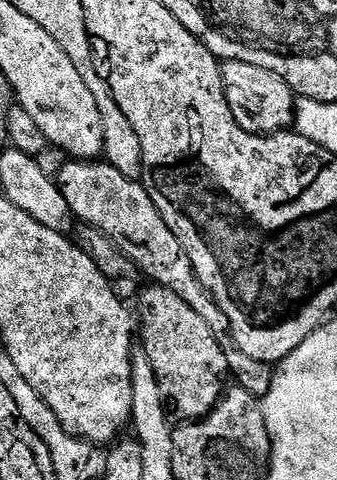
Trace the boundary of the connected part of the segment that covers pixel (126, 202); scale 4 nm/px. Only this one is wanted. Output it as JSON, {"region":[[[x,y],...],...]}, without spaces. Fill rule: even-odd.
{"region":[[[70,159],[67,162],[58,175],[56,174],[56,182],[67,200],[71,214],[77,219],[79,217],[83,226],[103,233],[134,264],[139,274],[147,273],[153,284],[176,291],[176,295],[180,295],[180,299],[184,299],[184,303],[188,303],[188,307],[192,307],[192,311],[196,311],[196,315],[202,316],[204,323],[212,327],[228,359],[229,376],[238,380],[235,381],[237,388],[248,391],[259,399],[266,397],[268,387],[272,387],[274,369],[260,359],[252,359],[252,355],[244,355],[244,351],[235,346],[234,335],[230,331],[230,320],[224,315],[224,311],[220,311],[214,297],[200,283],[192,267],[192,259],[188,259],[180,239],[176,239],[176,235],[168,231],[168,223],[164,223],[156,203],[152,203],[141,180],[122,175],[116,167],[102,159]]]}

